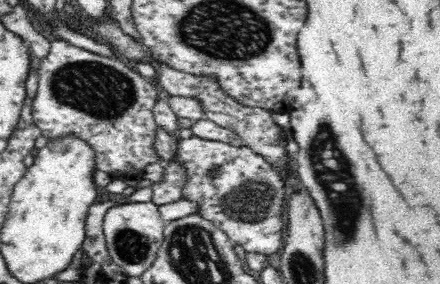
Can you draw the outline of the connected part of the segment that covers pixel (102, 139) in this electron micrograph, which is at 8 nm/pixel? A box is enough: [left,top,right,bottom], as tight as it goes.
[32,39,159,179]

